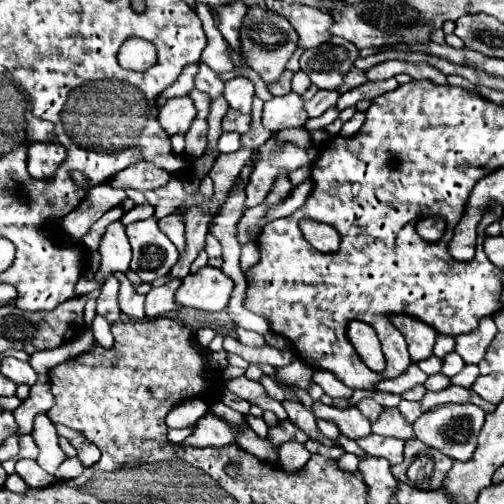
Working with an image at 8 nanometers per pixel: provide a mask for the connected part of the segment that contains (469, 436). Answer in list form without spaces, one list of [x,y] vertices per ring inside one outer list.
[[[443,404],[443,406],[435,406],[435,408],[423,412],[419,416],[419,420],[415,420],[415,424],[413,424],[415,438],[419,438],[421,442],[425,442],[431,448],[437,448],[437,450],[445,452],[453,460],[467,462],[473,456],[475,448],[477,448],[477,436],[481,432],[483,418],[485,418],[485,412],[475,404]]]

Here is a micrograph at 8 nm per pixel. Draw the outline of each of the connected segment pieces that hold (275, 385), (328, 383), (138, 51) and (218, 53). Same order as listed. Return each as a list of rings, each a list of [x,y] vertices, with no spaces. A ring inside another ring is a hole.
[[[263,375],[259,382],[263,384],[263,388],[265,388],[265,392],[267,392],[269,396],[273,396],[273,398],[279,400],[279,402],[285,400],[285,390],[283,390],[283,386],[281,386],[277,380],[271,376]]]
[[[317,370],[315,372],[315,382],[325,390],[325,394],[329,394],[331,398],[343,398],[343,400],[347,400],[351,394],[353,394],[353,390],[351,388],[347,388],[341,380],[337,380],[331,372],[321,372],[321,370]]]
[[[133,37],[119,49],[118,62],[121,67],[134,71],[147,70],[157,62],[155,46],[144,39]]]
[[[197,2],[195,12],[201,18],[203,30],[205,30],[205,36],[207,36],[207,46],[205,46],[203,54],[201,54],[201,62],[205,62],[215,72],[231,72],[233,70],[233,60],[231,60],[229,46],[223,40],[221,32],[217,30],[217,26],[213,24],[213,18],[211,18],[209,8],[205,4]]]

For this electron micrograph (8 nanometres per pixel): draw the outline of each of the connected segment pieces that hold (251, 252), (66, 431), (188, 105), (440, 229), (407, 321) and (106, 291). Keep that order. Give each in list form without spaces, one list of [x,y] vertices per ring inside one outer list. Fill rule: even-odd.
[[[249,242],[249,244],[243,246],[243,252],[241,252],[241,270],[243,270],[243,274],[247,274],[249,268],[257,262],[257,256],[259,256],[259,252],[257,252],[255,242]]]
[[[57,424],[57,432],[59,432],[59,436],[65,436],[77,448],[77,458],[83,462],[83,466],[93,466],[99,460],[99,456],[101,456],[99,448],[93,442],[89,442],[79,430]]]
[[[181,96],[167,100],[159,108],[159,122],[167,130],[167,134],[173,136],[177,132],[187,132],[189,122],[195,118],[195,114],[197,110],[193,106],[193,100],[189,100],[189,96]]]
[[[423,218],[417,222],[417,234],[427,242],[437,242],[445,232],[445,222],[441,218]]]
[[[393,316],[391,320],[393,320],[393,324],[397,324],[399,332],[405,336],[405,340],[409,344],[411,362],[425,360],[433,354],[433,344],[435,344],[435,336],[437,336],[437,332],[433,328],[429,328],[427,324],[415,320],[415,318],[409,318],[409,316]]]
[[[111,276],[101,288],[101,296],[97,298],[97,314],[105,316],[109,322],[117,322],[119,316],[121,316],[119,280],[115,276]]]

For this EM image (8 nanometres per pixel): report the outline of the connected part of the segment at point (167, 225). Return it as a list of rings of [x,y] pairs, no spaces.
[[[193,198],[191,203],[187,204],[185,208],[177,210],[171,216],[165,216],[159,220],[159,228],[161,232],[165,232],[165,236],[169,236],[169,240],[177,246],[179,254],[185,252],[185,228],[183,228],[183,216],[184,210],[196,206],[199,203],[197,198]]]

